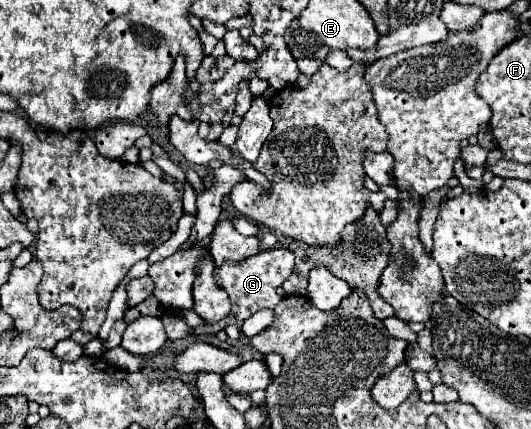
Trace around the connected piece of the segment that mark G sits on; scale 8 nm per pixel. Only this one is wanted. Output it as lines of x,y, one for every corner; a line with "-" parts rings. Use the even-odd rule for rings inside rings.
271,248
243,262
225,262
223,266
217,266
217,282
227,290
231,298
231,314
243,322
261,308
275,308
283,300
277,294
277,288
291,276
295,266
293,260
295,256
287,248

